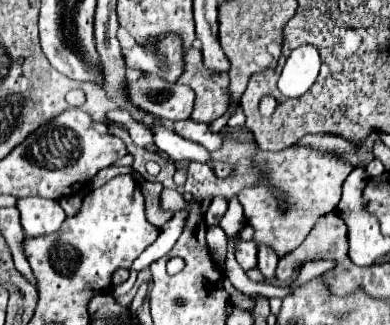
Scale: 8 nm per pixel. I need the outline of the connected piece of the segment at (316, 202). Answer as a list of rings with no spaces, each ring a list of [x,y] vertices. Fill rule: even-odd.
[[[292,145],[282,151],[258,151],[252,157],[252,165],[262,173],[262,179],[256,185],[244,187],[238,199],[244,216],[254,228],[253,242],[272,247],[278,255],[296,249],[310,233],[316,219],[338,207],[342,183],[354,169],[340,153],[320,151],[312,145]],[[280,193],[284,195],[286,211],[282,211],[282,205],[278,203]]]

